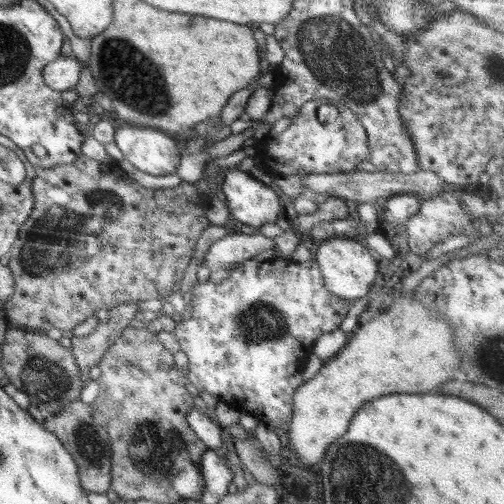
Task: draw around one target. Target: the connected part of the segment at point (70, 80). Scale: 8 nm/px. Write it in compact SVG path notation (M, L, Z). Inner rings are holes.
M61 55L44 67L42 76L50 88L57 91L75 88L80 80L80 61L75 56Z

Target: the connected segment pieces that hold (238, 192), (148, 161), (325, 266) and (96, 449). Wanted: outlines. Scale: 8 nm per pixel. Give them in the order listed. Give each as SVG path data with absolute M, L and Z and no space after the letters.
M233 168L223 172L222 177L229 214L258 232L264 224L274 224L280 212L288 209L280 205L272 186L266 186L248 172Z
M118 123L115 138L125 159L149 175L170 175L180 165L182 157L174 137L164 131Z
M330 238L320 245L316 256L316 263L319 265L324 286L334 296L352 302L367 294L378 273L377 267L380 264L372 258L370 249L365 248L352 238Z
M80 398L64 406L55 415L45 416L44 429L54 433L62 446L72 455L80 472L79 480L84 490L92 493L106 493L111 488L111 448L106 431L93 422L92 407Z

